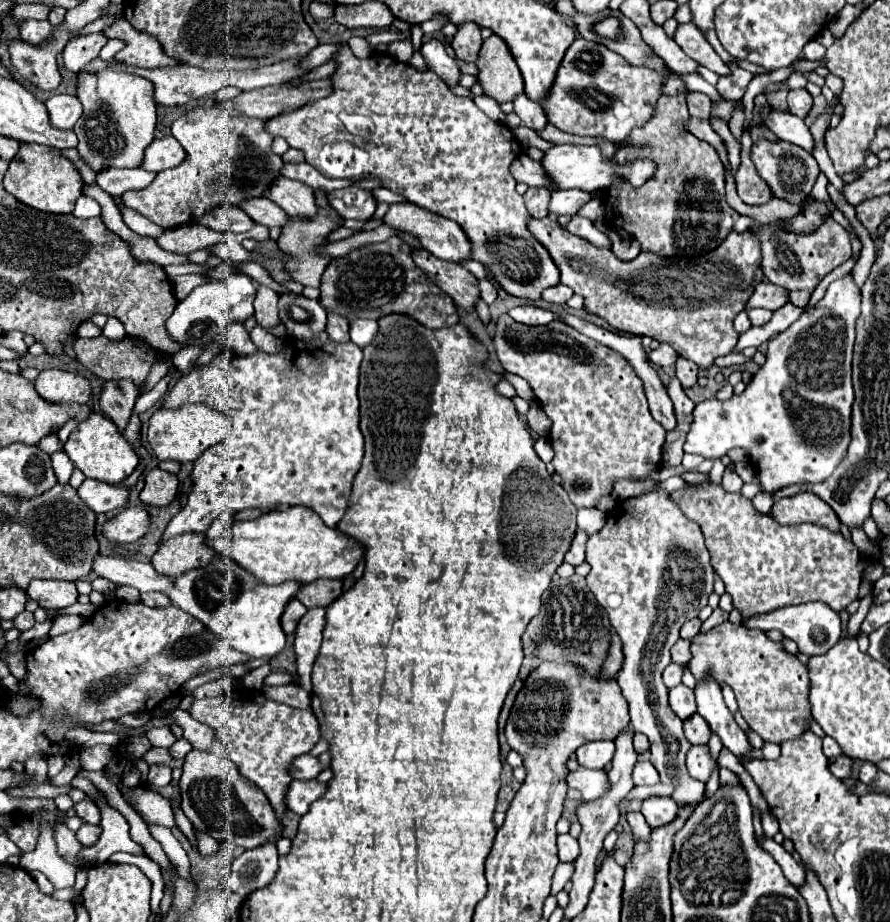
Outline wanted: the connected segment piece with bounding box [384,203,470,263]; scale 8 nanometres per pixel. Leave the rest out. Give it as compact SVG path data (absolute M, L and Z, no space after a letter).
M392 203L388 213L384 215L384 223L398 229L398 231L406 231L406 233L418 237L426 251L434 253L436 257L440 257L444 261L458 263L458 261L470 257L470 241L464 235L464 231L460 229L460 225L456 225L450 219L436 217L436 213L428 213L426 209L420 209L420 207L412 205L412 203Z

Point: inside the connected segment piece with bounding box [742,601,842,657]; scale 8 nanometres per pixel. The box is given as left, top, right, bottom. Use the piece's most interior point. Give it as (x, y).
(814, 627)

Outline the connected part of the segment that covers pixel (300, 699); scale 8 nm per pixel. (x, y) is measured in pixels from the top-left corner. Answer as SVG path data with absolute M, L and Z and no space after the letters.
M292 683L284 685L284 687L264 687L264 695L268 699L286 703L286 705L296 707L296 709L308 709L310 707L310 693L302 687L292 685Z

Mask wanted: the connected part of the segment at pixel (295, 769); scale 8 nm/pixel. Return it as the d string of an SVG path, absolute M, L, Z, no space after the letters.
M296 757L296 761L292 761L292 779L314 779L322 769L324 767L318 763L316 757Z

